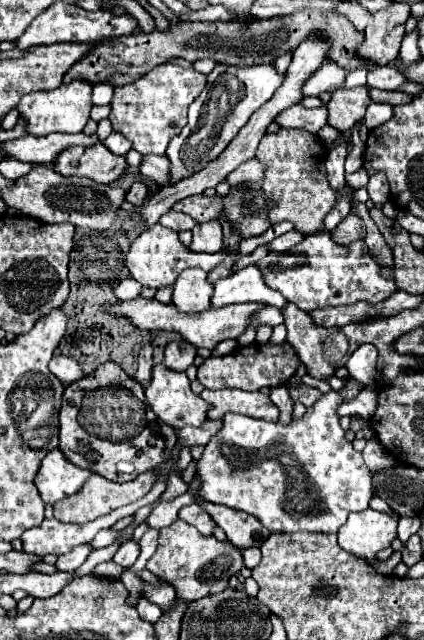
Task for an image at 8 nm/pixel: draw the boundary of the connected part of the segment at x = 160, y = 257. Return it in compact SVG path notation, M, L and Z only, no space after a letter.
M156 223L154 227L150 227L146 233L142 233L132 245L130 251L126 255L126 267L130 269L132 277L152 289L160 289L166 285L174 285L174 281L178 279L178 275L188 269L188 267L200 267L204 271L212 271L218 263L222 263L222 255L220 253L192 253L188 251L188 247L184 247L178 239L176 231L170 231L168 227L162 227L160 223Z

